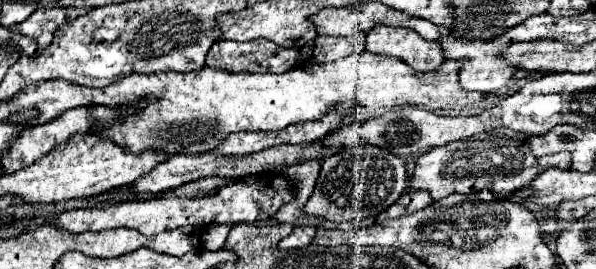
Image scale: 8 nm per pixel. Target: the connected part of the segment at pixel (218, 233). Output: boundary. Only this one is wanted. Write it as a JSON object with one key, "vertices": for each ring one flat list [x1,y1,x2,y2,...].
{"vertices":[[208,227,206,233,202,235,202,247,210,249,210,251,216,251,216,249,222,249,226,239,228,239,228,233,230,233,232,227]]}

